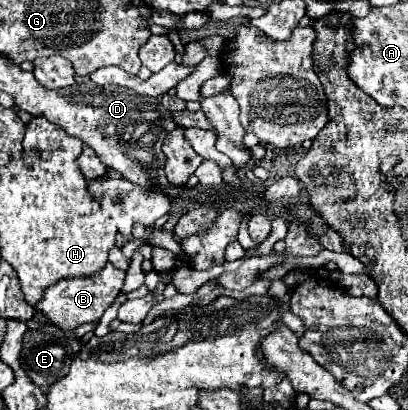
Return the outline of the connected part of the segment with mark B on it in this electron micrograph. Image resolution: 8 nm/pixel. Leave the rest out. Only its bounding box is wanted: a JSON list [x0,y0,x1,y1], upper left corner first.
[36,264,124,332]

